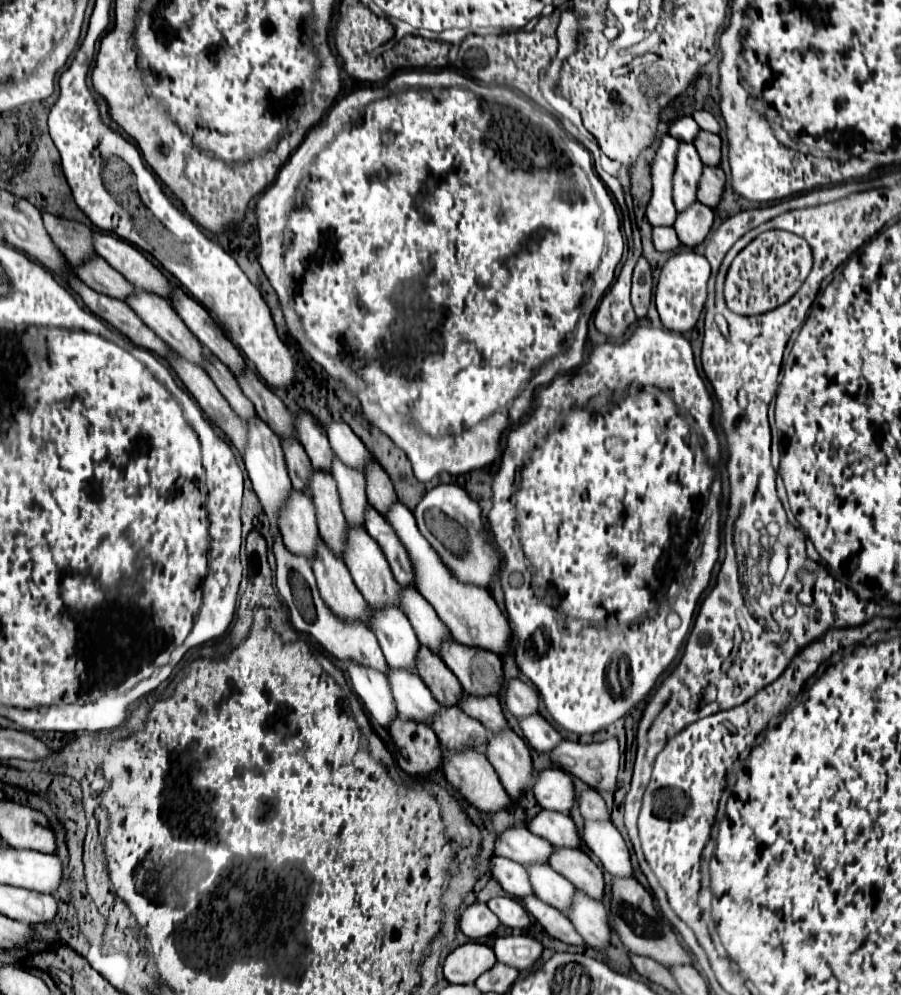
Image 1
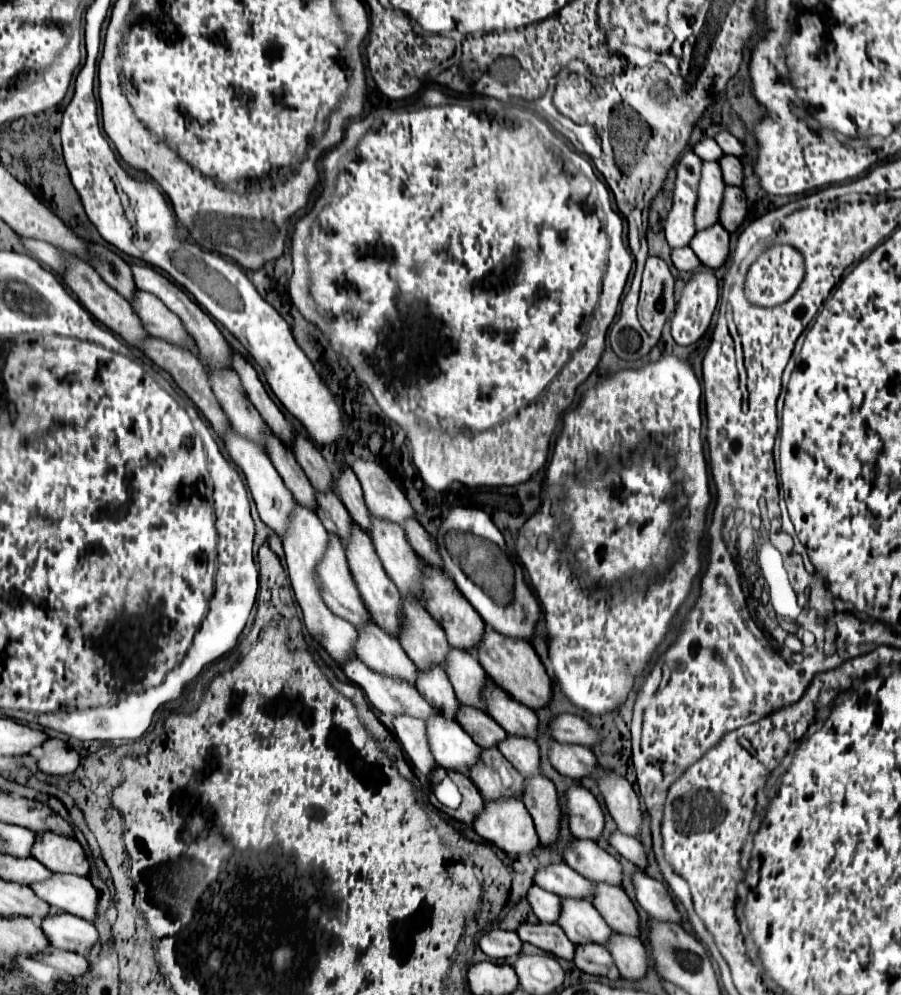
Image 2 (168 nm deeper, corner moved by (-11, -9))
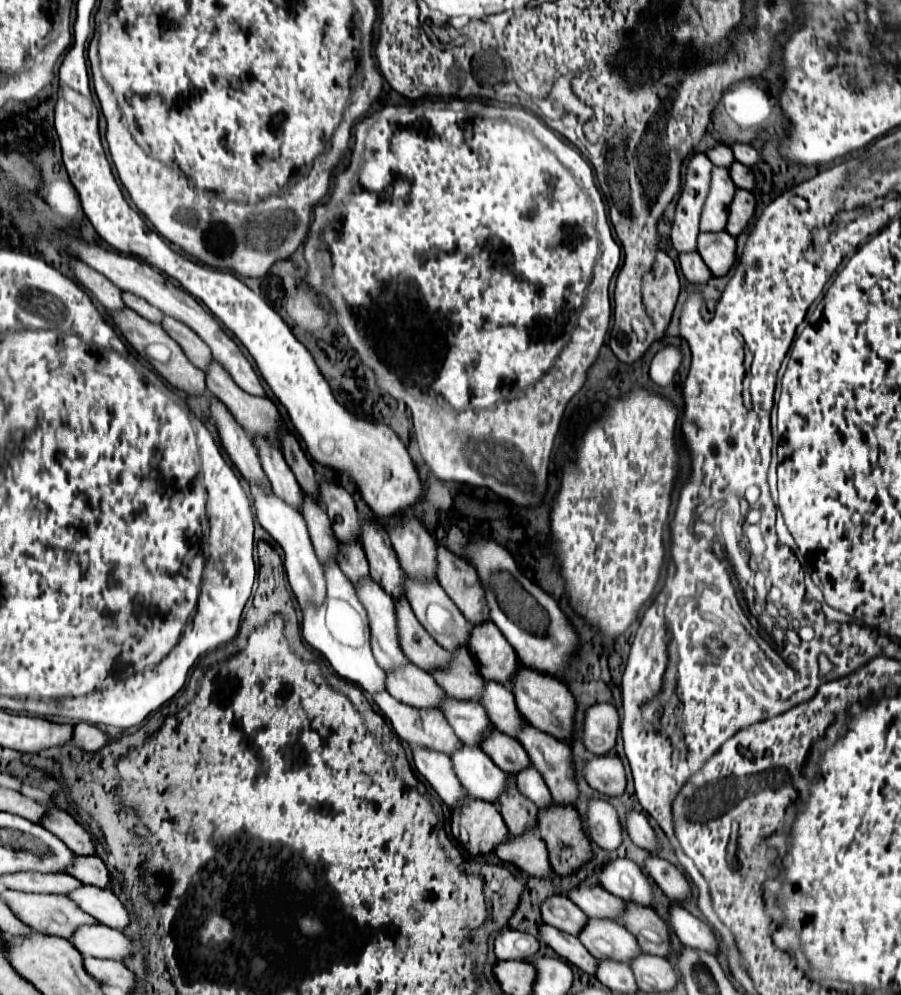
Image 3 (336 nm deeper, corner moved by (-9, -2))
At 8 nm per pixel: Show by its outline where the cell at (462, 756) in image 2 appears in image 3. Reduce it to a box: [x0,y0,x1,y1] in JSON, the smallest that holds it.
[450,743,508,805]

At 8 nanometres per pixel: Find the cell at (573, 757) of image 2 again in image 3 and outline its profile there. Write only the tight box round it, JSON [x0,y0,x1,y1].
[584,755,626,795]

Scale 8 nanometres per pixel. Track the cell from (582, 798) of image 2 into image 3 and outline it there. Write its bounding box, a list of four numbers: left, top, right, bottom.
[586,797,622,851]

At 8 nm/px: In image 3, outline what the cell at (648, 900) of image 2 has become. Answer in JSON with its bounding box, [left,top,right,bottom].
[668,901,718,953]

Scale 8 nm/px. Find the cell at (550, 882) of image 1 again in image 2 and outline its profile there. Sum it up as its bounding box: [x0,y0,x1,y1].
[558,900,614,946]

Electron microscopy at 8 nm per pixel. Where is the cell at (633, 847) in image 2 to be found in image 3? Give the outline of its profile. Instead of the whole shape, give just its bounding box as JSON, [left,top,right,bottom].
[646,857,690,901]

